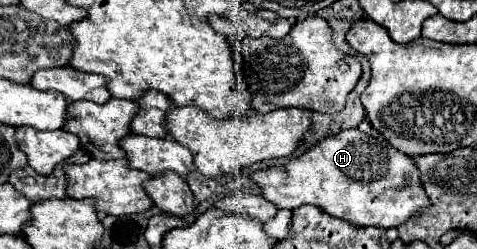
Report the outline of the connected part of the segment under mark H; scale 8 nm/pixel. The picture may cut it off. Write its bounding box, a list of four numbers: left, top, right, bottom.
[251,129,429,227]

